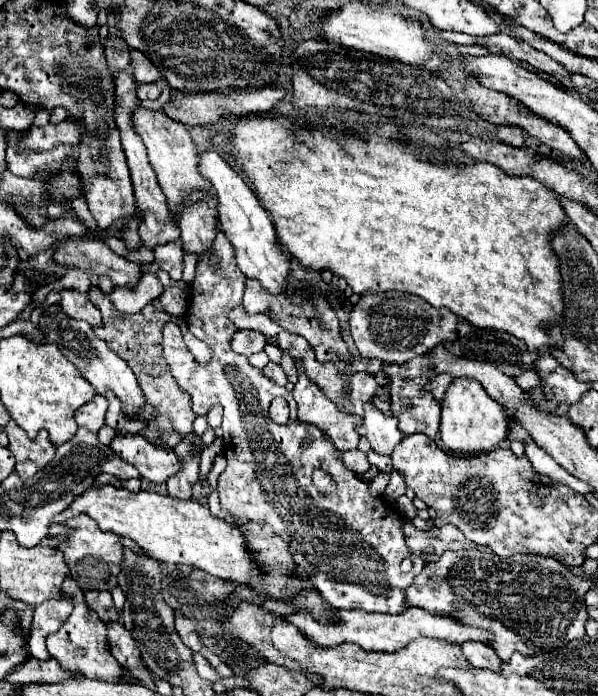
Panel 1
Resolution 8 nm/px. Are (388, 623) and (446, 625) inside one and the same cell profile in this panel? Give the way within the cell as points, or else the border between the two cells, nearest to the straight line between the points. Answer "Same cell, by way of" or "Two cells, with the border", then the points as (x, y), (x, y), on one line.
Same cell, by way of (417, 624)

